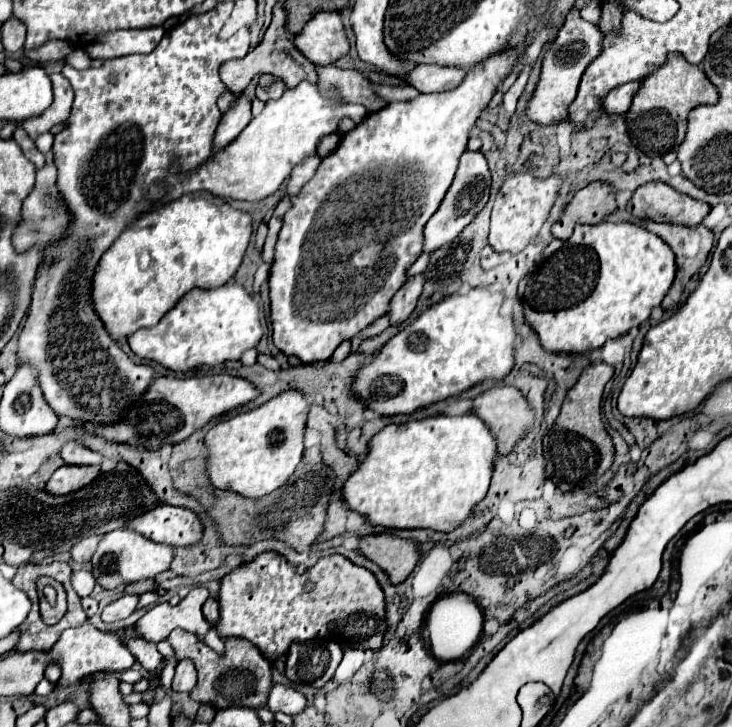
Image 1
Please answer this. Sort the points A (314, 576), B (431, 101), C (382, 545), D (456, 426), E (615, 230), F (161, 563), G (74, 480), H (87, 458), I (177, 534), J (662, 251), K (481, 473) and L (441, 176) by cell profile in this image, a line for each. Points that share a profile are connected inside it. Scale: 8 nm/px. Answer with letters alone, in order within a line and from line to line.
A
B L
C
D K
E J
F
G
H
I

